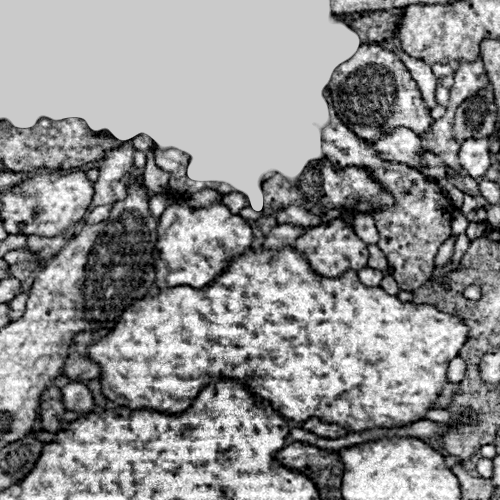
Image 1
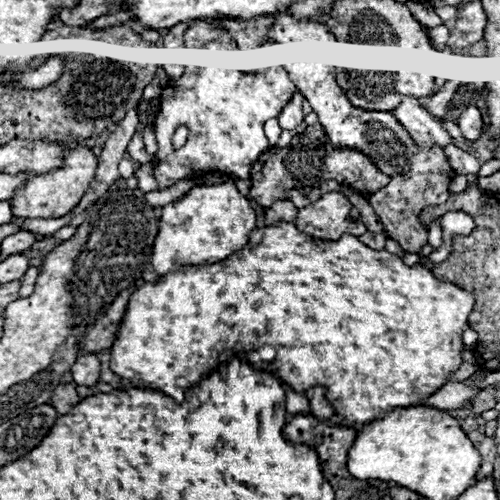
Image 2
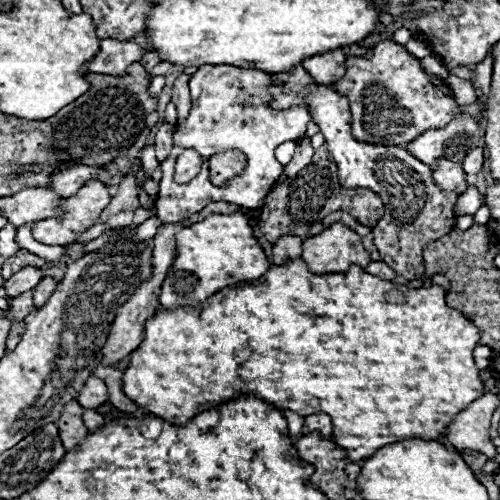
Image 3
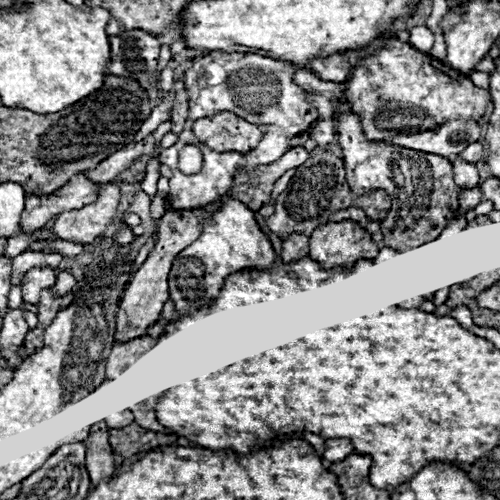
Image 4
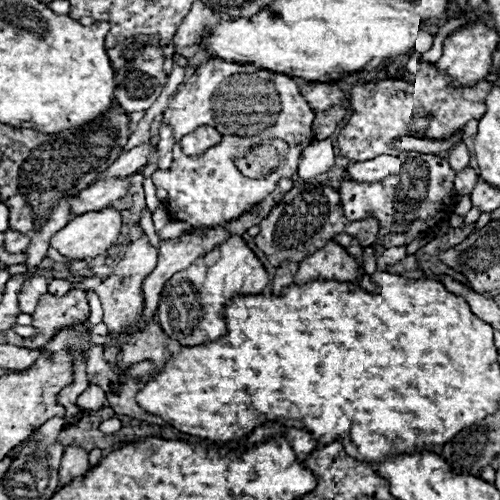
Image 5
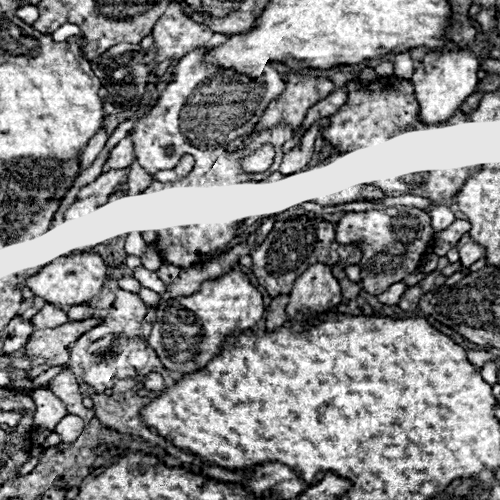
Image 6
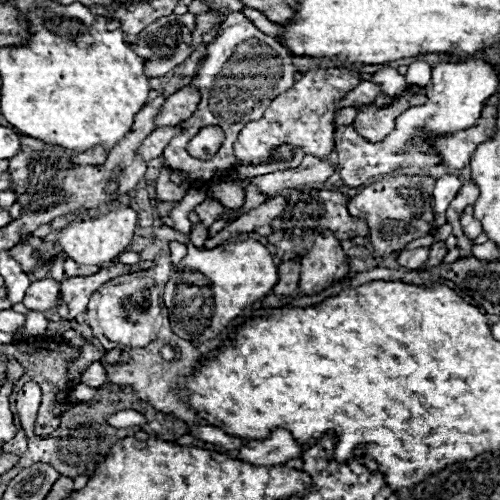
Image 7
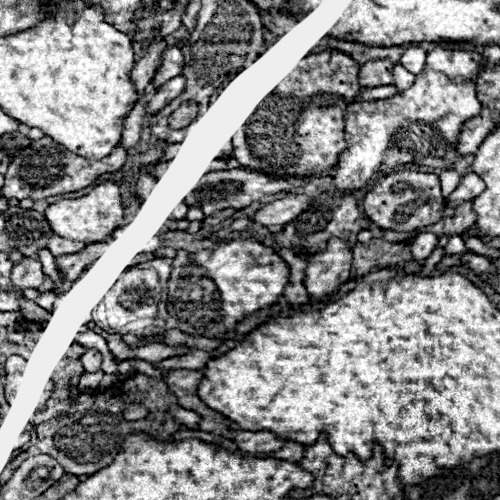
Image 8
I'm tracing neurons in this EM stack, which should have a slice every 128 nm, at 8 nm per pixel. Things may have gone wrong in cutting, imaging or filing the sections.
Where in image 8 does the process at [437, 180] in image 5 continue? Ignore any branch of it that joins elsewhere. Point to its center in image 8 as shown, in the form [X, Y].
[406, 202]

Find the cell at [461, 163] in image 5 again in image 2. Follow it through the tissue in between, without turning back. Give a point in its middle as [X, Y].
[471, 122]

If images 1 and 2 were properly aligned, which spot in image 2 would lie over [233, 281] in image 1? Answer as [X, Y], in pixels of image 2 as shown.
[235, 248]

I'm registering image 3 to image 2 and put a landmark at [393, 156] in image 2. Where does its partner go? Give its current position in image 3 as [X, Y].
[401, 188]

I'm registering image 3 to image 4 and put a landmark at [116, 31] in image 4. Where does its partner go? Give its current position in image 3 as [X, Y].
[111, 34]

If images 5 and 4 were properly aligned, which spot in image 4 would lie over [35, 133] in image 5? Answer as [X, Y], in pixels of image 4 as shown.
[42, 118]

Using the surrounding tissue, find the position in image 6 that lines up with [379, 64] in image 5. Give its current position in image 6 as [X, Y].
[361, 54]

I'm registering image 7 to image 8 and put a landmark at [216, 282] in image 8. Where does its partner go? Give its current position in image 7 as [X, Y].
[214, 292]

